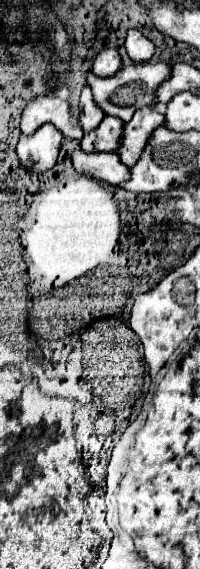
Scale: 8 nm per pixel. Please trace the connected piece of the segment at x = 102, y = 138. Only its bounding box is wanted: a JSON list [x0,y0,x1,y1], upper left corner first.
[80,117,124,153]

